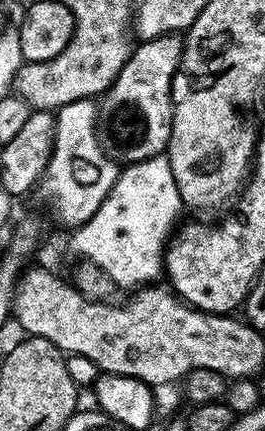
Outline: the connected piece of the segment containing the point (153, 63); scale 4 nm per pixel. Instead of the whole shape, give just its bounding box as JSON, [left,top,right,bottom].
[96,33,184,164]

